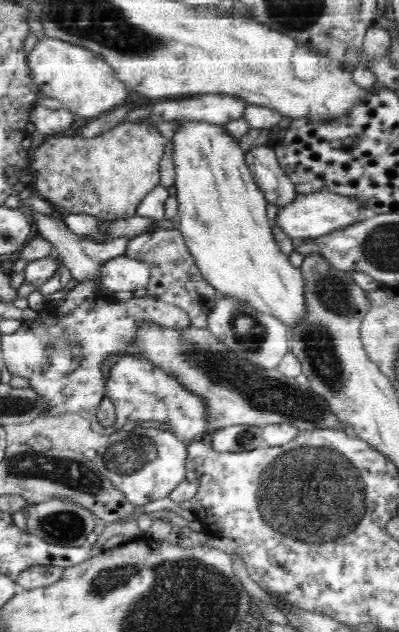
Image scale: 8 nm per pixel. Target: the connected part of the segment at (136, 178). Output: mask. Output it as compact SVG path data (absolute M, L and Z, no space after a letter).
M148 118L133 122L127 121L125 123L119 123L118 125L115 125L114 128L100 133L98 136L88 137L87 139L85 136L82 136L82 134L48 135L48 138L38 146L38 150L36 150L36 152L31 152L33 163L30 162L28 164L28 166L34 168L34 170L38 170L36 182L33 185L34 192L51 204L65 208L70 213L83 213L95 216L96 218L99 218L99 220L116 220L122 217L134 216L136 215L138 204L144 200L146 194L160 184L159 164L164 156L164 152L166 152L166 144L168 144L168 142L169 140L158 131L158 128L154 127L153 124L150 124Z

